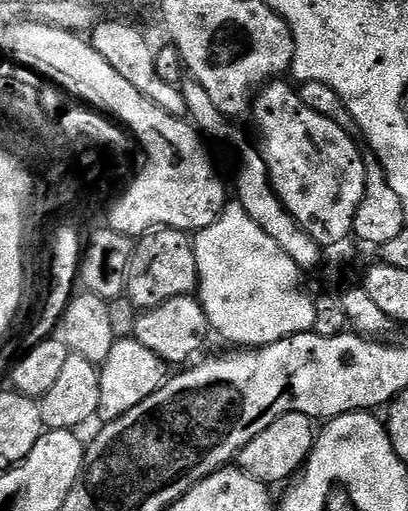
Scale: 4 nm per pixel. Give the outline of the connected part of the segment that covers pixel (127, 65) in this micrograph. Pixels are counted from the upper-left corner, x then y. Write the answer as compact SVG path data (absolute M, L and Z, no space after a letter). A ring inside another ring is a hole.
M98 19L91 29L91 43L93 49L104 58L106 62L111 62L111 66L117 73L127 78L143 98L155 102L155 106L162 108L167 114L184 117L186 115L183 94L180 88L170 86L168 82L163 82L159 78L159 73L155 70L155 48L145 41L145 36L133 24L124 24L121 20L101 20Z

